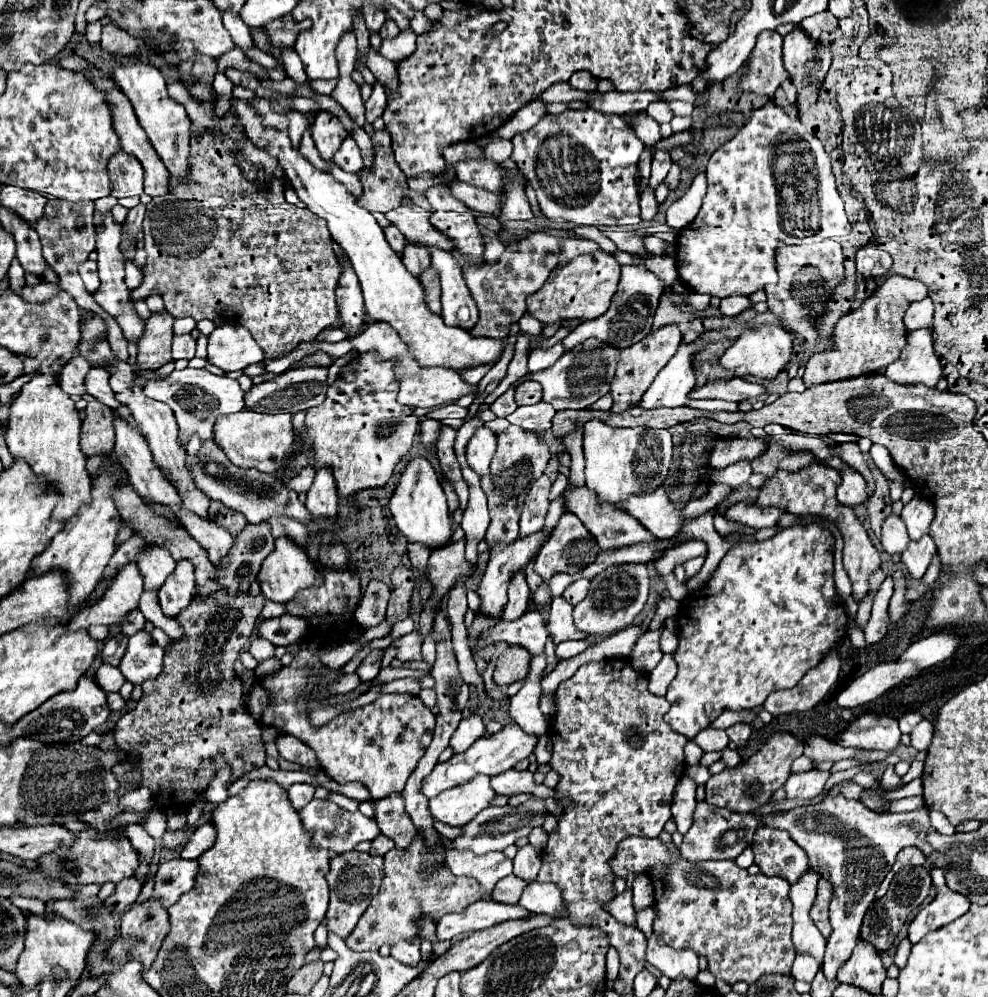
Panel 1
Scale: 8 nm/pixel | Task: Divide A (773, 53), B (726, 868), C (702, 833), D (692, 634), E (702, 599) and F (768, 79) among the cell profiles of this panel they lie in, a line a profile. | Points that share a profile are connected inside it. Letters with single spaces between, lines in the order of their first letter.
A F
B
C
D E

